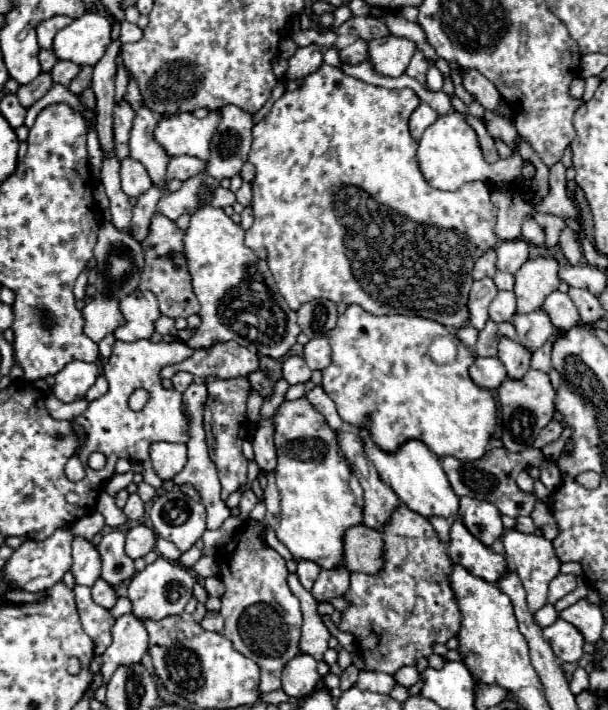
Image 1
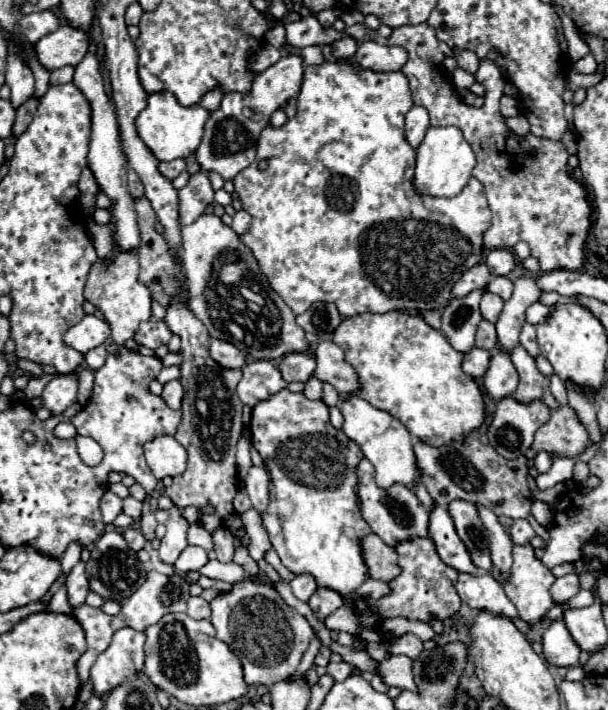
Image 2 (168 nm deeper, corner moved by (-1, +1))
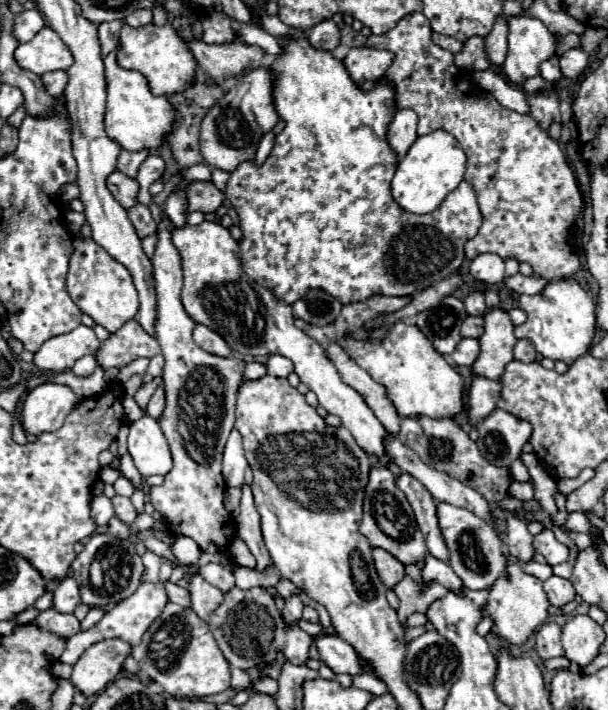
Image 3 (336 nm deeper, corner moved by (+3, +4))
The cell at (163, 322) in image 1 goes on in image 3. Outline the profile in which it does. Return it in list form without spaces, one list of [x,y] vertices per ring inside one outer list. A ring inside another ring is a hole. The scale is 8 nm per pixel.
[[[128,320],[120,330],[112,332],[98,352],[94,354],[96,364],[104,370],[124,368],[136,358],[152,358],[160,354],[158,340],[150,338],[134,320]]]

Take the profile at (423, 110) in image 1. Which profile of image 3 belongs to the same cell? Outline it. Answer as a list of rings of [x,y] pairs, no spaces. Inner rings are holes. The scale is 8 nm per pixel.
[[[398,110],[394,114],[386,132],[386,140],[398,158],[404,158],[408,148],[414,144],[418,136],[414,130],[416,124],[418,124],[418,116],[414,114],[414,110]]]

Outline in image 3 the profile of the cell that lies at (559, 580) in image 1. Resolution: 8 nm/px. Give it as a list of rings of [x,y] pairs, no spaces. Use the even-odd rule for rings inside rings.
[[[550,576],[544,582],[544,592],[546,592],[552,606],[564,606],[564,604],[572,602],[576,596],[570,582],[564,578],[558,578],[558,576]]]

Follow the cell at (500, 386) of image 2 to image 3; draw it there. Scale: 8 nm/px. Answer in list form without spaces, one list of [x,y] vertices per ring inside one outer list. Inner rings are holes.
[[[474,378],[468,394],[468,408],[466,408],[468,424],[474,426],[482,422],[496,408],[500,388],[502,388],[500,382],[490,382],[488,378]]]

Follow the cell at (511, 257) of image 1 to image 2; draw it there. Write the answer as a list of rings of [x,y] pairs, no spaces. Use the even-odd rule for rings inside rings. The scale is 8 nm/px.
[[[492,249],[484,263],[492,275],[508,275],[516,265],[516,255],[510,249]]]

